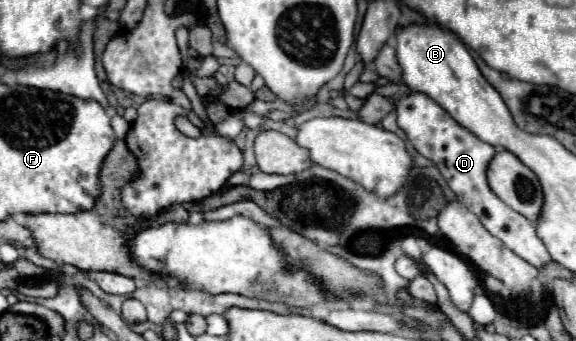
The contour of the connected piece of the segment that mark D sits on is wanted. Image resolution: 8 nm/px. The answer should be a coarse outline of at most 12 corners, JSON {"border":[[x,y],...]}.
{"border":[[420,92],[396,122],[492,236],[536,268],[536,226],[488,186],[494,146]]}

